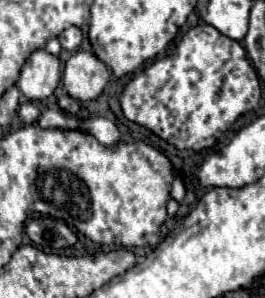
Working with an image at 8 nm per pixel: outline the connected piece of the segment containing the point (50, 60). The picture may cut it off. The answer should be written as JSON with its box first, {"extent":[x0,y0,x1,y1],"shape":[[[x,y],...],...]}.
{"extent":[18,49,62,101],"shape":[[[44,49],[34,51],[24,63],[18,79],[18,89],[30,101],[42,101],[54,93],[62,77],[62,63],[56,55]]]}

